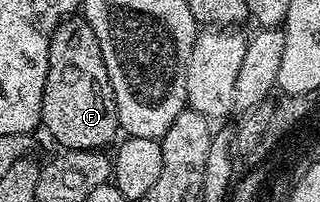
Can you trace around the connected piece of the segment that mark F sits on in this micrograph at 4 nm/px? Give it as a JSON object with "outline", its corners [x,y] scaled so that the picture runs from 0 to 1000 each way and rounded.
{"outline":[[[256,84],[200,94],[159,188],[128,609],[188,708],[181,723],[213,748],[334,738],[363,703],[359,663],[375,663],[366,520],[328,342],[328,282],[303,163],[291,163]]]}

